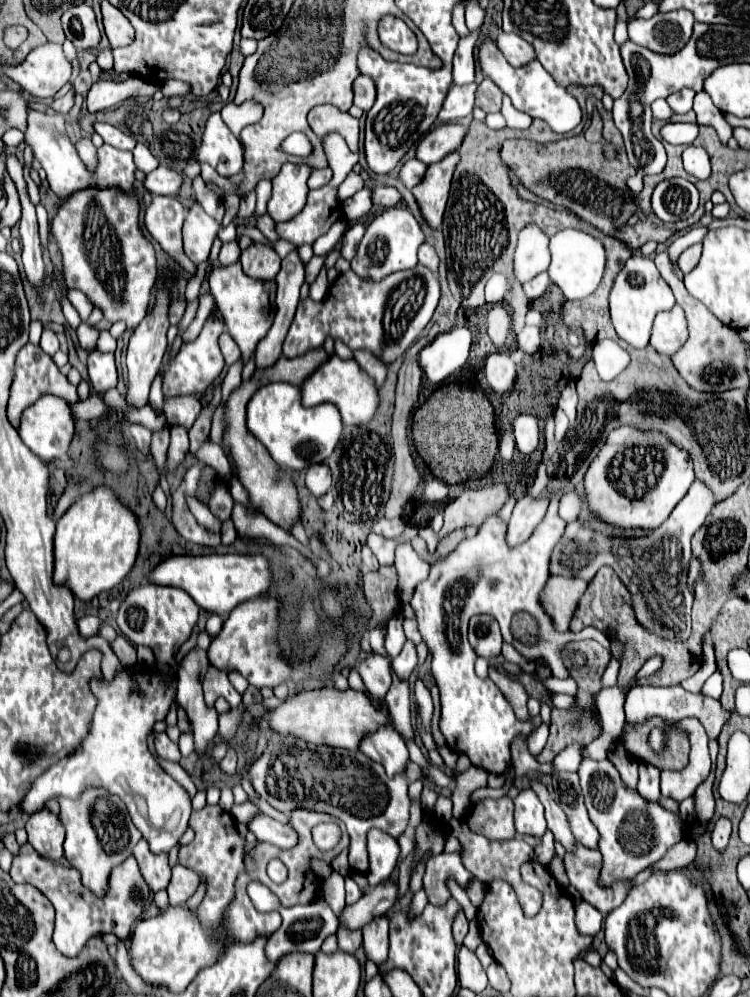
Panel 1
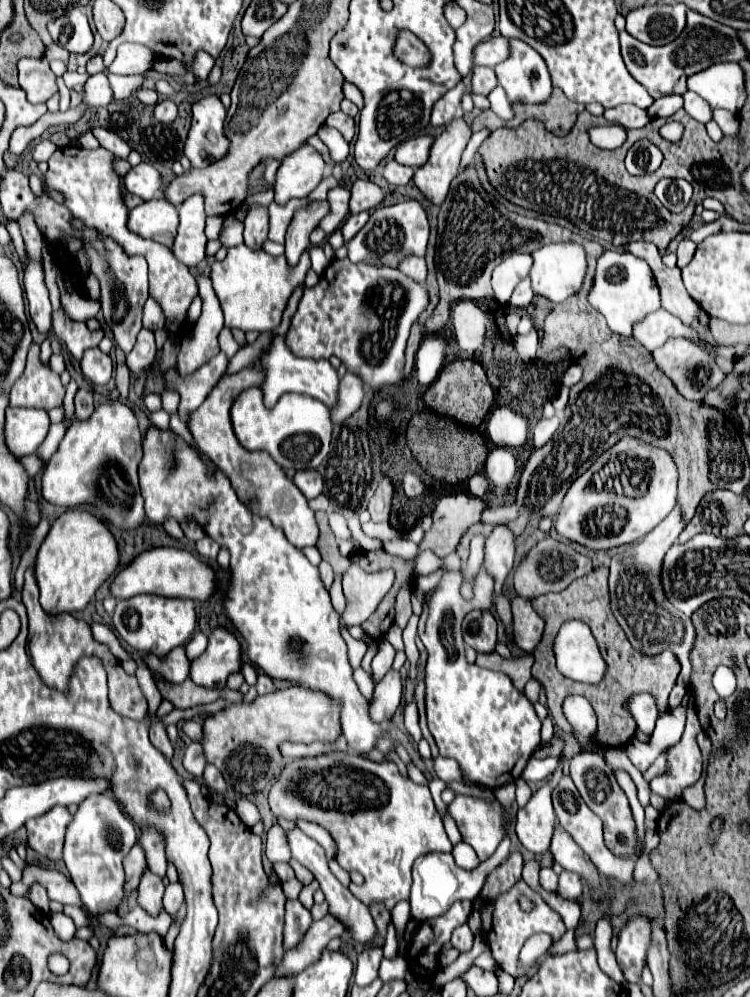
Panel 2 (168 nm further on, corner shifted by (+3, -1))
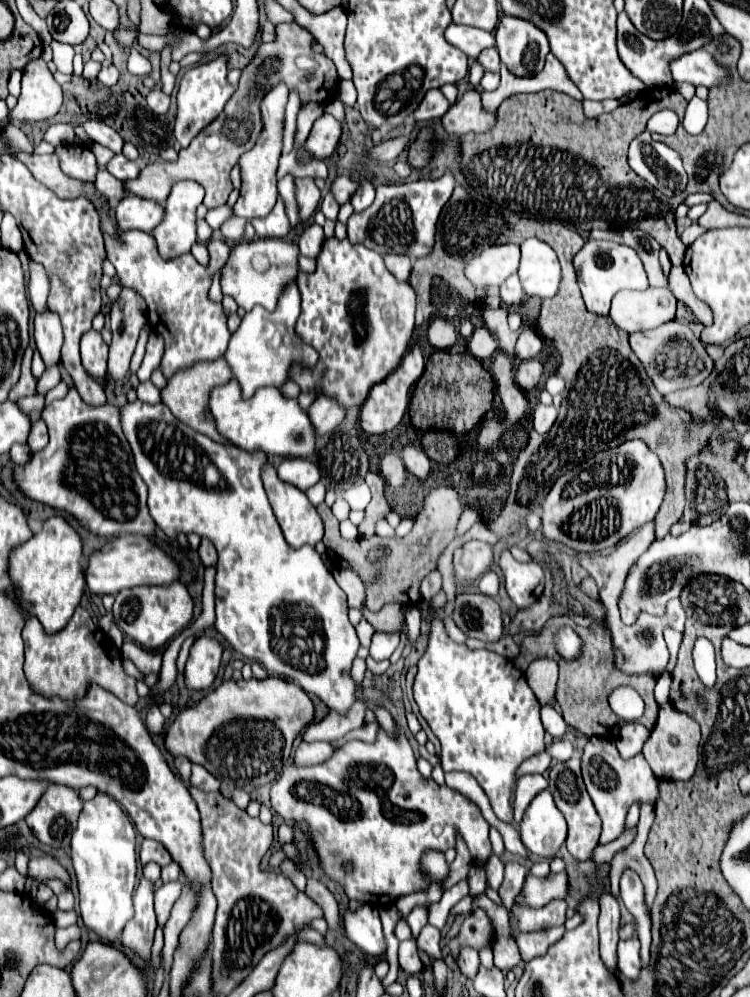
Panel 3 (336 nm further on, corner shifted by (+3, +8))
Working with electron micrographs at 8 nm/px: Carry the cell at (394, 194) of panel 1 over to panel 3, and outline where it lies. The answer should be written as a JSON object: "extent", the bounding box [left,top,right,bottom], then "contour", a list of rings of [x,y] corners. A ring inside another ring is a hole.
{"extent":[330,177,360,205],"contour":[[[338,177],[338,179],[332,183],[330,191],[334,193],[336,201],[338,201],[340,205],[344,205],[344,203],[348,203],[348,201],[352,199],[352,195],[358,191],[358,187],[360,187],[358,181],[354,181],[354,179],[350,179],[350,177]]]}

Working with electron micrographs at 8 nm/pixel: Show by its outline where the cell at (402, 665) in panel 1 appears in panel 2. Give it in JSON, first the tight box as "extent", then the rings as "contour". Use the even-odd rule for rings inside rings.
{"extent":[370,670,402,724],"contour":[[[390,670],[384,680],[380,680],[374,686],[374,696],[370,702],[370,716],[372,720],[376,720],[378,724],[388,722],[392,718],[392,714],[396,712],[398,704],[402,698],[402,680],[400,674]]]}

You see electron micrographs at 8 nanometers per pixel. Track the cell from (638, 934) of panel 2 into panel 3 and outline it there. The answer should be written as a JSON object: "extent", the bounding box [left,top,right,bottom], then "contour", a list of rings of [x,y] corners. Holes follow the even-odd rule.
{"extent":[618,937,640,979],"contour":[[[638,937],[626,939],[618,943],[618,971],[628,979],[636,979],[640,975],[640,957],[638,957]]]}

